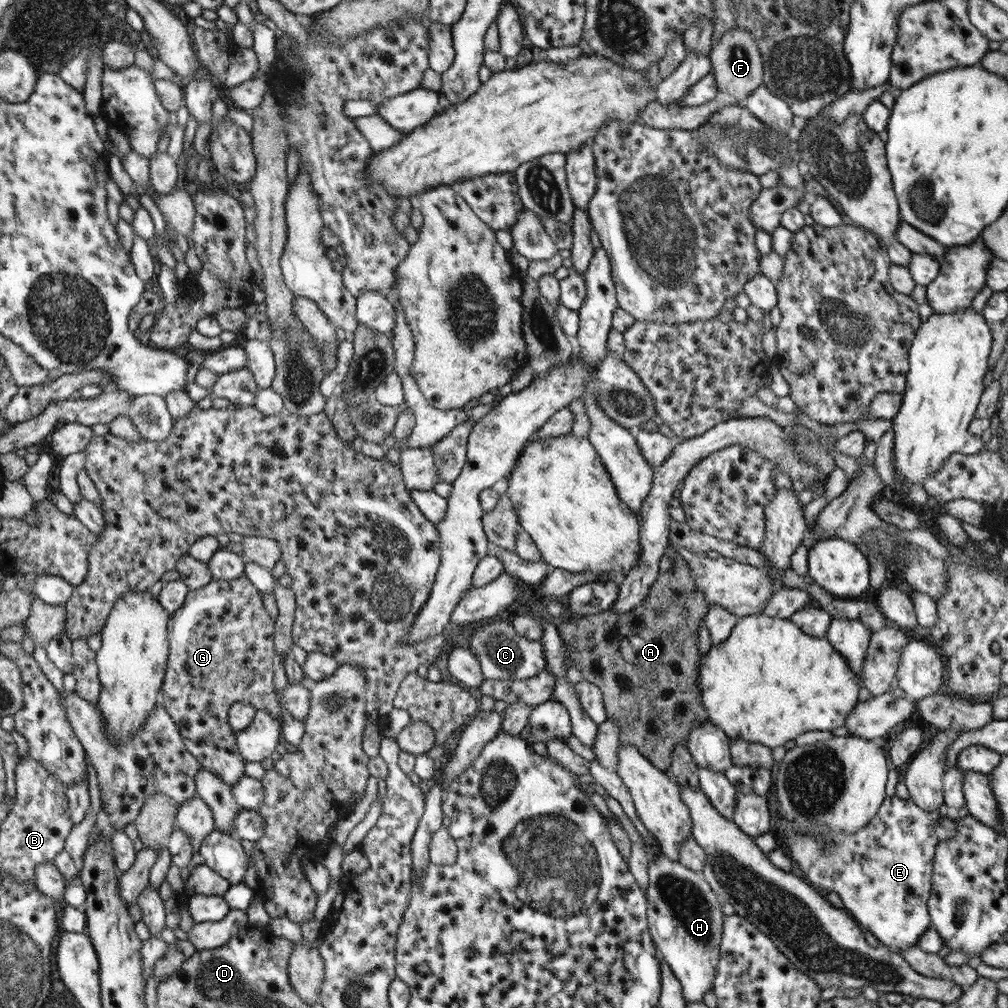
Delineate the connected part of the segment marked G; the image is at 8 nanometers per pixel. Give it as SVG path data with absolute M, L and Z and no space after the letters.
M245 574L235 578L234 580L224 580L213 578L202 589L196 589L189 591L186 595L183 605L175 612L171 614L170 624L168 627L167 638L170 640L170 656L168 657L168 671L167 678L164 679L163 692L164 702L161 703L164 708L167 708L170 712L172 719L176 722L180 722L180 730L184 730L183 742L188 742L188 752L191 752L199 762L202 763L203 770L212 772L220 778L220 781L232 786L238 782L240 778L244 777L244 759L240 754L239 748L236 748L236 737L232 728L228 726L228 708L231 708L236 703L250 703L250 698L254 694L266 694L266 704L272 704L272 710L278 710L278 722L282 726L283 706L278 706L278 700L274 698L274 686L272 686L272 680L274 680L274 668L272 668L272 660L274 660L274 620L270 618L270 613L266 612L263 603L263 594L256 588Z

